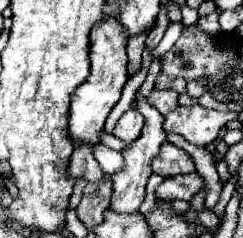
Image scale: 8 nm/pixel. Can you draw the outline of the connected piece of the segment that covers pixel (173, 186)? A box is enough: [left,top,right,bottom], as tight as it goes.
[156,172,204,202]

